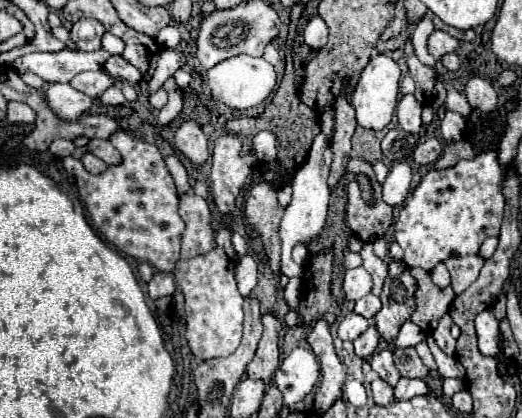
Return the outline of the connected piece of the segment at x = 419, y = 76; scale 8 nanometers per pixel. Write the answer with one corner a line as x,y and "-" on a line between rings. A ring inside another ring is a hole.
412,53
410,57
406,57
406,63
410,67
410,75
412,79
416,81
416,93
414,97
422,103
422,105
430,105
432,101
432,89
434,89
434,83
436,83
436,73
430,71
430,67
422,65
416,55

